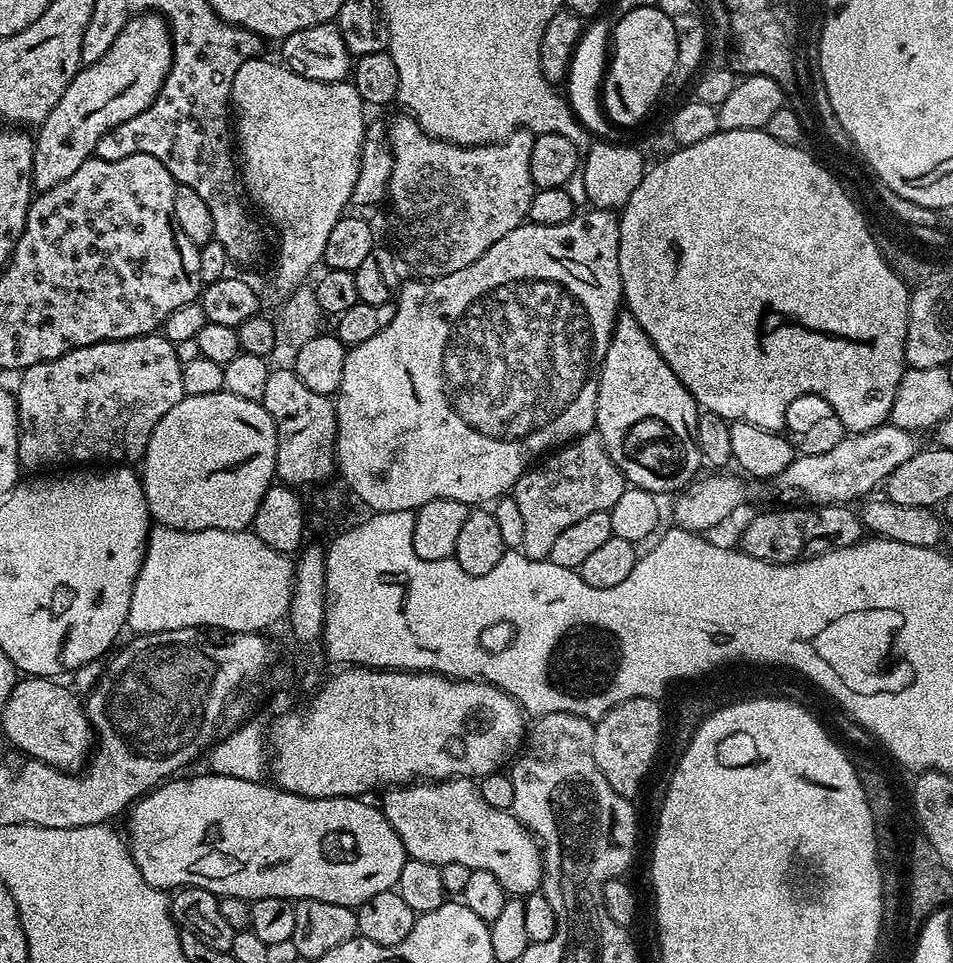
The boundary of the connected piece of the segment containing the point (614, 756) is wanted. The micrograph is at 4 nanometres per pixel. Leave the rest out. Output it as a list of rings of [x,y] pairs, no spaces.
[[[630,698],[614,710],[610,710],[600,720],[595,721],[594,730],[594,762],[598,762],[598,770],[602,770],[602,778],[610,782],[610,787],[619,794],[636,798],[640,792],[640,783],[648,776],[652,764],[657,763],[661,751],[661,739],[666,732],[664,712],[660,709],[659,699]]]

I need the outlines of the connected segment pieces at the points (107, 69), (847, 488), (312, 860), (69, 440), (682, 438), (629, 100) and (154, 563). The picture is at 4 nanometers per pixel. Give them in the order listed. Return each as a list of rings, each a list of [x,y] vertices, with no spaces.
[[[145,12],[135,16],[118,34],[114,46],[98,58],[98,62],[86,64],[76,73],[76,77],[66,86],[66,94],[58,98],[58,106],[46,114],[46,118],[34,132],[34,166],[32,167],[32,187],[37,193],[58,186],[58,182],[66,182],[82,162],[93,159],[98,138],[114,126],[122,122],[130,122],[134,114],[142,114],[158,98],[158,90],[162,90],[162,82],[166,82],[166,74],[172,65],[172,32],[163,16],[155,12]]]
[[[885,422],[871,428],[869,432],[857,432],[845,435],[834,450],[826,450],[826,454],[797,455],[795,460],[778,474],[774,481],[776,492],[784,502],[805,501],[813,505],[842,504],[847,505],[848,500],[859,501],[867,497],[876,487],[883,485],[888,475],[902,466],[906,458],[914,458],[916,452],[921,451],[921,437],[915,432],[902,430],[897,424]]]
[[[192,776],[189,780],[172,778],[155,787],[150,792],[144,793],[135,804],[131,805],[128,816],[128,832],[126,843],[132,852],[138,870],[142,870],[142,878],[150,882],[150,886],[165,890],[179,890],[185,886],[210,890],[215,896],[233,896],[246,901],[258,898],[286,898],[293,902],[298,900],[317,900],[318,902],[334,902],[334,906],[346,906],[353,910],[366,903],[374,894],[393,891],[398,882],[398,874],[402,874],[402,866],[406,853],[402,846],[402,838],[390,826],[384,817],[383,811],[372,804],[367,804],[367,799],[355,796],[335,796],[334,798],[306,798],[271,783],[264,784],[260,780],[248,780],[244,776]]]
[[[163,334],[126,338],[125,340],[107,340],[94,346],[82,346],[62,354],[62,358],[54,358],[50,362],[42,362],[23,369],[19,373],[20,385],[14,388],[16,409],[18,410],[18,454],[16,459],[20,461],[21,469],[44,468],[40,470],[52,470],[55,469],[52,468],[55,464],[88,466],[91,465],[88,464],[91,460],[108,460],[104,462],[112,466],[132,466],[135,465],[135,460],[136,463],[143,461],[144,451],[150,442],[150,434],[154,430],[154,426],[158,426],[158,422],[162,422],[162,418],[166,414],[170,414],[170,410],[174,410],[174,406],[178,406],[178,402],[185,397],[182,386],[183,369],[184,366],[178,362],[176,345],[169,342]]]
[[[624,310],[616,317],[612,337],[606,346],[606,358],[600,367],[598,402],[596,403],[595,431],[602,438],[610,458],[622,470],[625,481],[631,487],[650,493],[676,494],[697,479],[702,468],[698,450],[698,418],[700,412],[696,399],[682,386],[682,382],[666,366],[662,354],[650,342],[646,330],[638,326],[631,312]]]
[[[639,8],[623,13],[621,20],[615,22],[611,33],[610,59],[607,61],[607,73],[602,85],[602,108],[608,120],[616,126],[621,124],[636,124],[656,104],[656,99],[668,87],[668,80],[676,69],[676,38],[678,28],[675,28],[673,17],[662,14],[662,10]]]
[[[156,526],[149,531],[148,548],[144,551],[142,570],[134,582],[134,594],[130,598],[127,627],[136,634],[203,628],[219,630],[225,634],[234,632],[263,633],[264,628],[276,624],[288,615],[292,597],[292,573],[294,564],[285,553],[270,550],[255,532],[245,530],[178,530]]]

